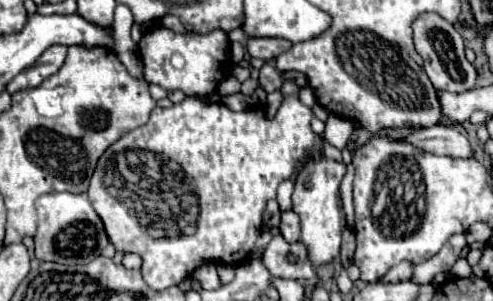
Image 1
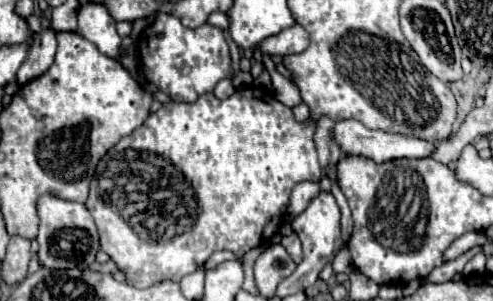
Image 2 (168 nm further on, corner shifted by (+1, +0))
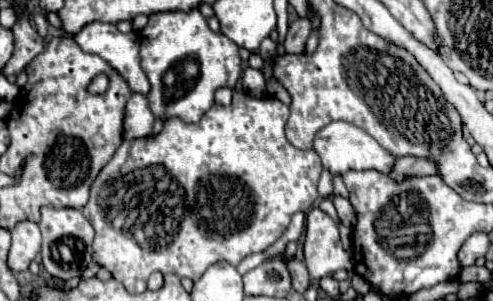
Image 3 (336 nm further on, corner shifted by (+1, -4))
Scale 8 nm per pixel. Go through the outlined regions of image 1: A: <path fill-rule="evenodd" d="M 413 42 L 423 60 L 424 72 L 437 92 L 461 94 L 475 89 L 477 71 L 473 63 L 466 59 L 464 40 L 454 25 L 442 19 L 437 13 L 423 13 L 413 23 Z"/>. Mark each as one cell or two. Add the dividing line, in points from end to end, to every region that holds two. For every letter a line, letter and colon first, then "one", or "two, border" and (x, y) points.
A: one

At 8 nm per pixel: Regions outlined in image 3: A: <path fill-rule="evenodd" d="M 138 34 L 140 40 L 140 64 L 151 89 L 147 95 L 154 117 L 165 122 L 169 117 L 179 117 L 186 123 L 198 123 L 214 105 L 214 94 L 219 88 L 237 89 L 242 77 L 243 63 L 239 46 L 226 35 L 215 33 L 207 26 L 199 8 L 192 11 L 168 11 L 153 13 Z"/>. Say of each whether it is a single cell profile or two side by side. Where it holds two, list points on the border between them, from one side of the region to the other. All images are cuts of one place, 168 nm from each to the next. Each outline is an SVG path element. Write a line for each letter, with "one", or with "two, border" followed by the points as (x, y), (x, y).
A: one

